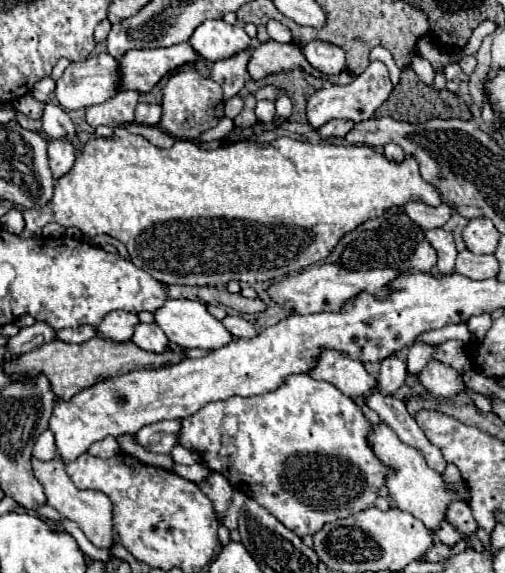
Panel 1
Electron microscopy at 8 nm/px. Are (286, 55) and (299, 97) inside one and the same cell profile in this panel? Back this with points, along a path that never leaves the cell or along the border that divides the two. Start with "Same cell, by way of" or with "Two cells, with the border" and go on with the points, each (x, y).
Two cells, with the border (263, 79), (272, 74), (289, 72), (292, 70), (303, 70), (306, 73), (313, 75), (314, 77), (320, 76)

